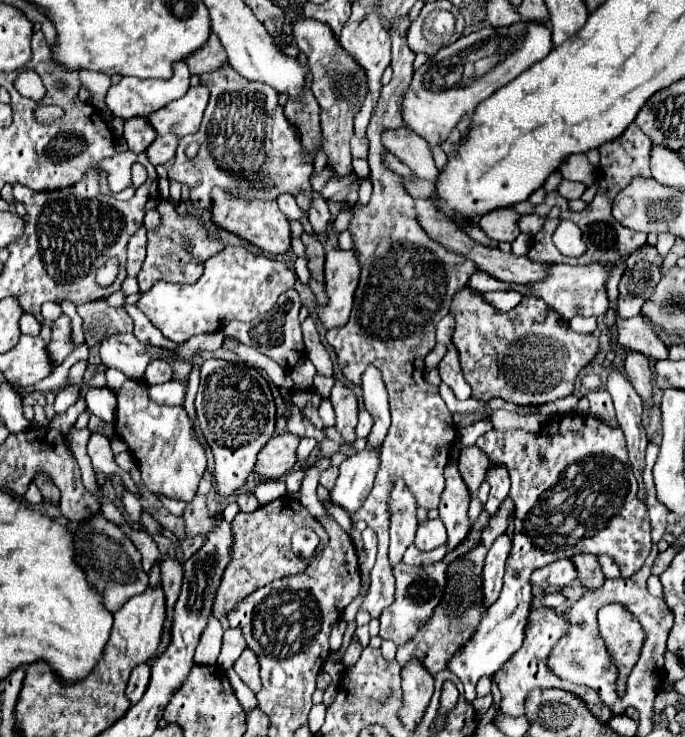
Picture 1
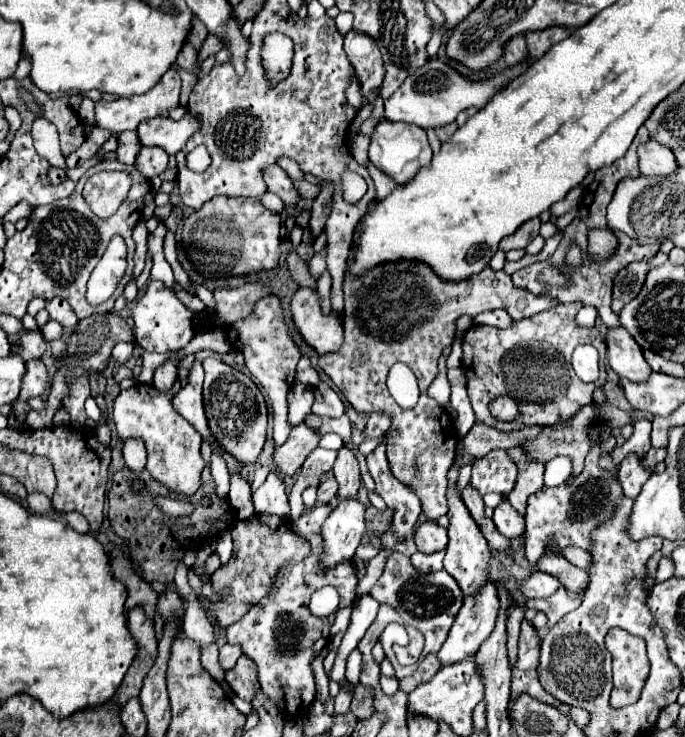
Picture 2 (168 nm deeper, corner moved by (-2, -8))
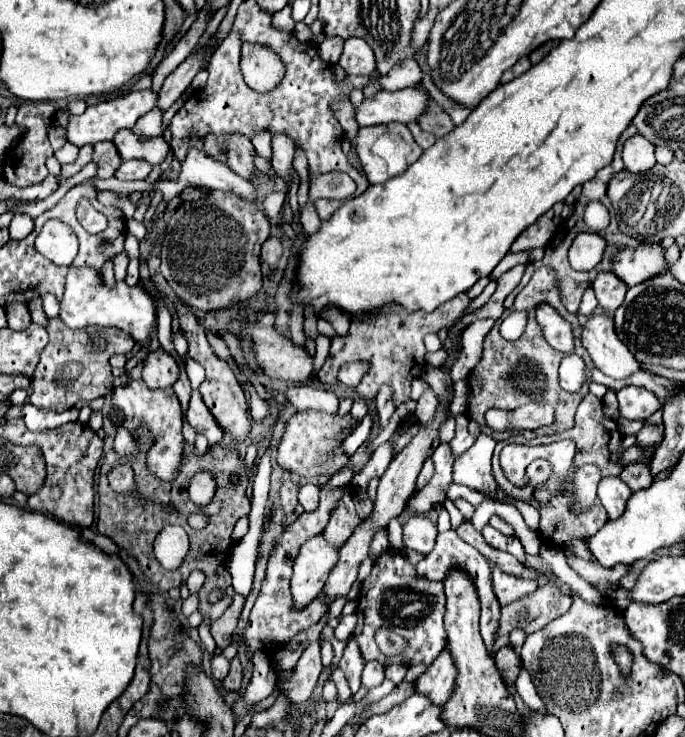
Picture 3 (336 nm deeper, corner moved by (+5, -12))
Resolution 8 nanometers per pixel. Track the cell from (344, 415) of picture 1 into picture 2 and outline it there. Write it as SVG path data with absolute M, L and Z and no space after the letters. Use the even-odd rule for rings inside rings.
M340 448L338 450L338 460L332 468L334 478L338 482L338 498L356 498L360 490L360 470L358 470L358 460L352 450Z

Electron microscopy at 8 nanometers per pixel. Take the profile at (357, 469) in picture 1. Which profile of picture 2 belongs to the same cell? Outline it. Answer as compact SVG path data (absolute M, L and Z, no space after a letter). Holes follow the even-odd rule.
M340 500L322 524L322 556L324 568L332 568L344 560L352 560L360 536L364 534L364 504L360 500Z

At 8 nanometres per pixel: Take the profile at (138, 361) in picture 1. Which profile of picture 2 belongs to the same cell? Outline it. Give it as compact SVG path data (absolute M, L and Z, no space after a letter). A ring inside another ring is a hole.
M120 342L120 344L116 344L114 350L112 350L112 358L114 358L118 364L126 364L128 358L132 356L132 350L134 350L134 344L130 344L130 342Z

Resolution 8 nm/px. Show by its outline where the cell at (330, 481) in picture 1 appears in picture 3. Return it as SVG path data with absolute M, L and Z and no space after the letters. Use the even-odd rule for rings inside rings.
M305 484L299 490L299 502L303 504L305 512L313 512L319 506L319 486L315 484Z

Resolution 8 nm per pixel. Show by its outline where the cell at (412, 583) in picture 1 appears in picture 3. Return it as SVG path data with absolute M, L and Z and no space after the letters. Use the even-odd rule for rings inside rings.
M389 548L375 560L371 574L361 584L361 598L357 600L357 616L359 616L359 624L353 638L359 640L365 660L377 658L383 666L431 664L447 644L445 628L443 628L443 616L445 616L443 582L433 582L419 576L415 572L415 566L409 564L403 558L403 554L393 548ZM381 626L391 628L393 632L405 636L409 640L409 650L395 658L383 656L373 642L373 634Z

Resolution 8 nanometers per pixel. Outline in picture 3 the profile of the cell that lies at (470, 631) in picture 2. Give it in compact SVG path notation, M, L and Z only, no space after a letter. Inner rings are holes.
M445 648L433 660L433 664L429 664L427 670L417 678L415 690L421 694L427 694L435 704L445 704L445 700L449 700L449 696L453 694L457 674L459 674L457 664L449 648Z

